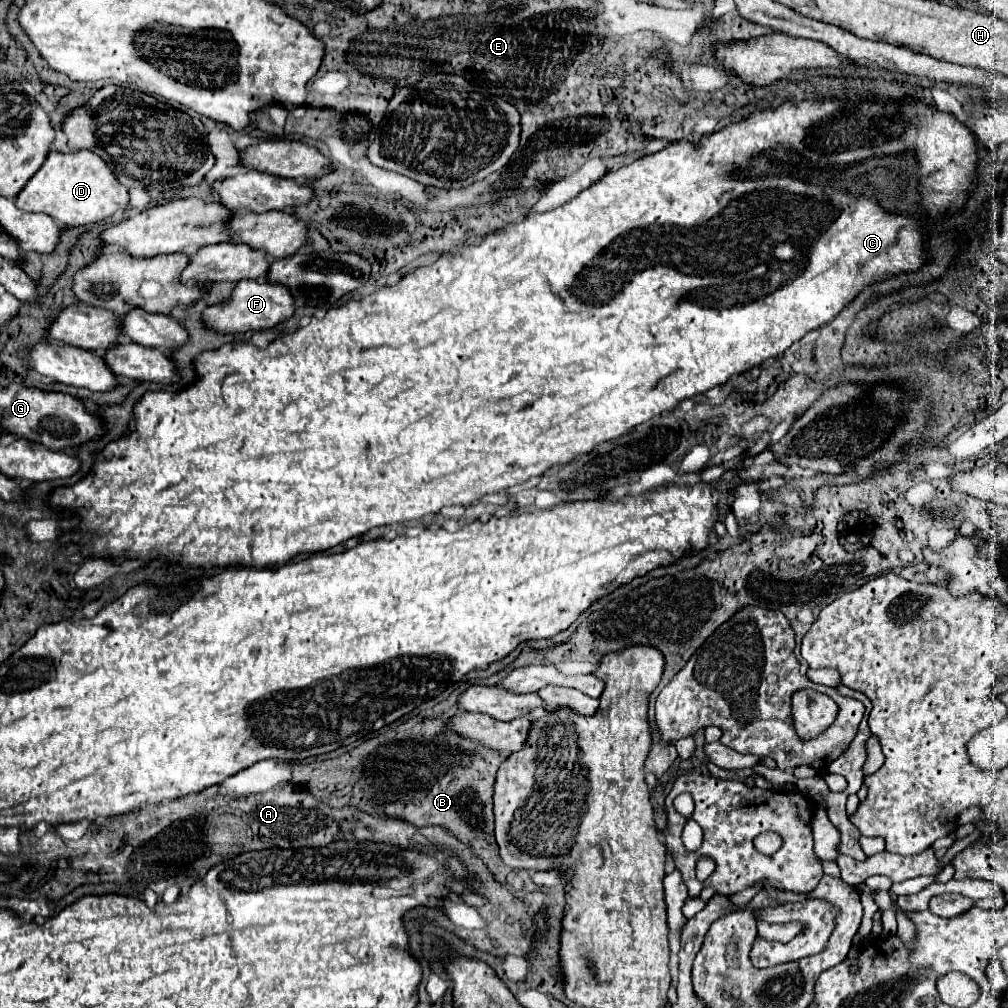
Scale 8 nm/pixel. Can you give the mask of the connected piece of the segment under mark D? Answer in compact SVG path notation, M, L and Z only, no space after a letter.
M90 150L80 152L48 152L42 168L26 182L14 198L16 208L26 212L42 212L56 218L64 226L82 226L102 222L118 208L128 204L128 188L118 182L106 162Z

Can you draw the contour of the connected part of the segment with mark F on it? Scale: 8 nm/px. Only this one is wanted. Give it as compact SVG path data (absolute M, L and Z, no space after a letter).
M240 280L236 282L228 300L204 308L202 324L214 332L244 334L244 332L258 332L258 330L274 328L280 322L288 320L292 312L294 312L294 302L286 288L278 284L268 284L264 280Z

